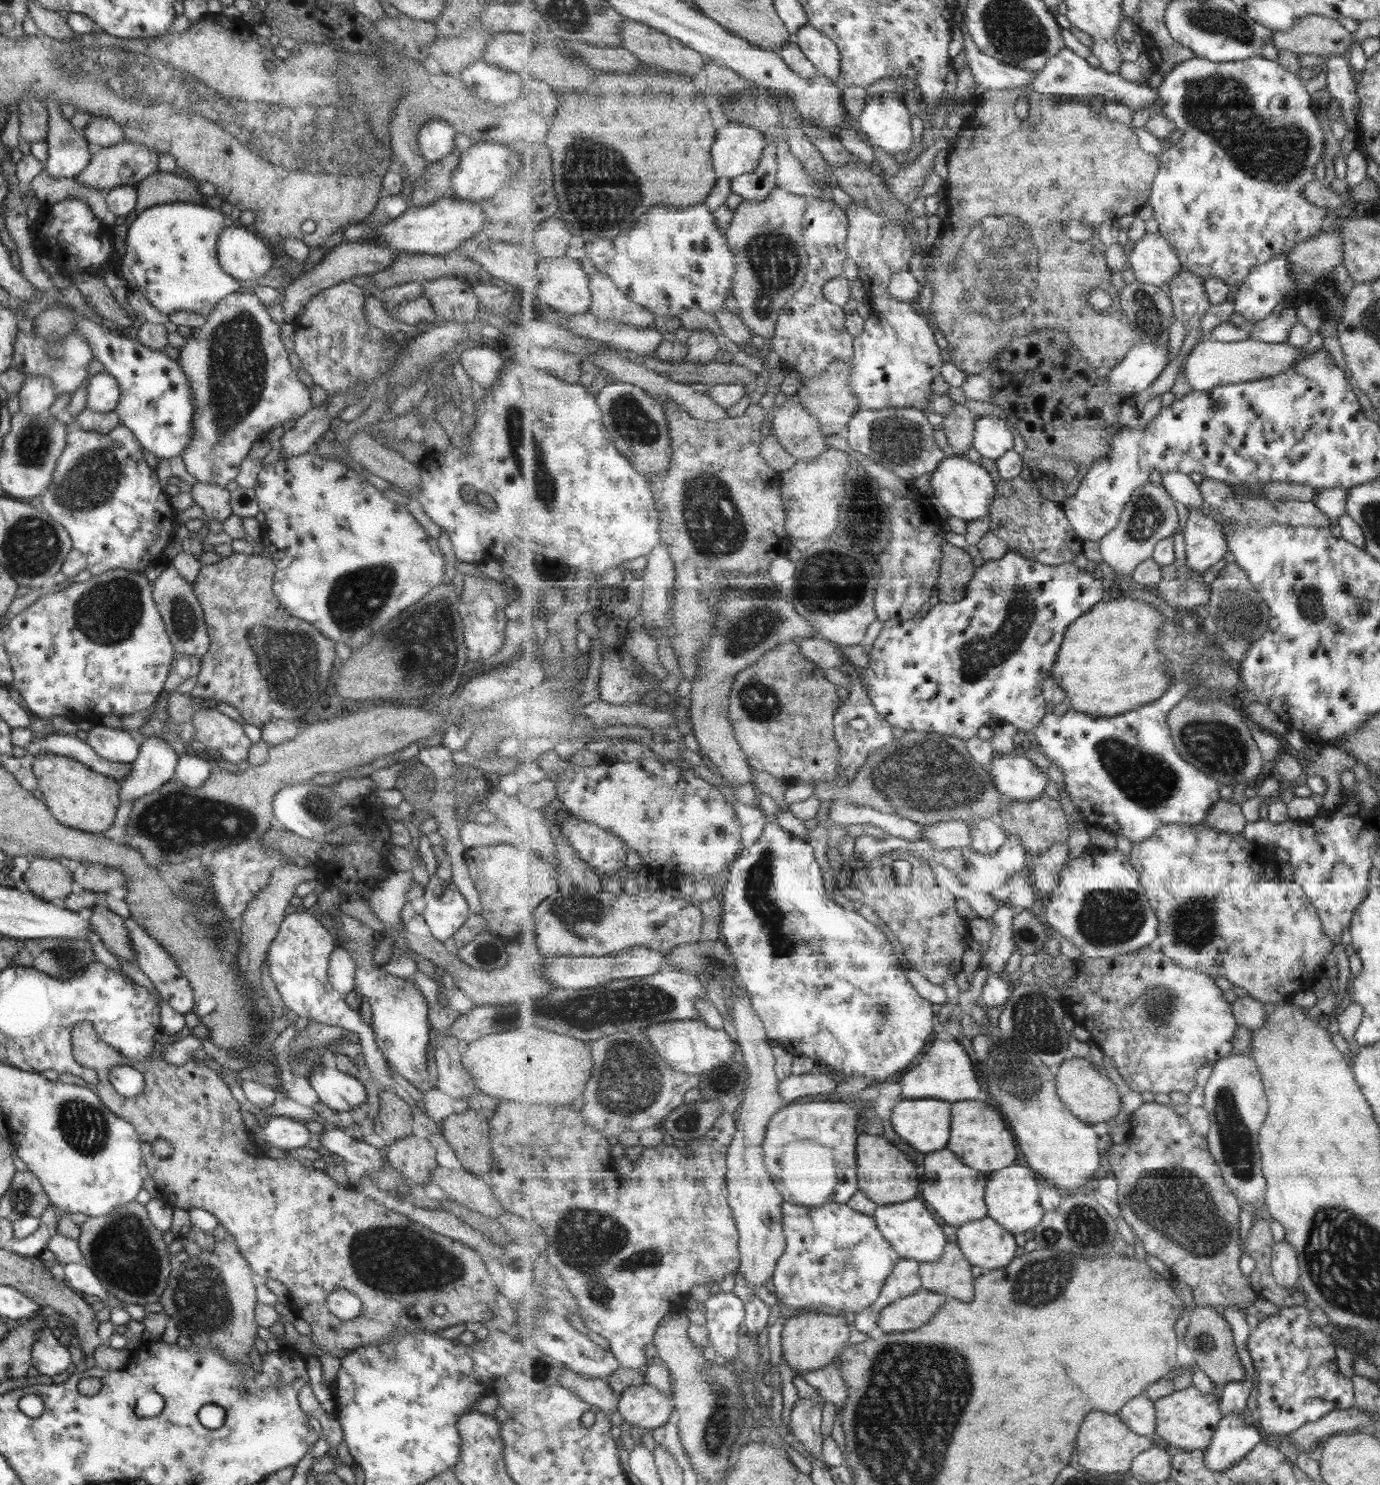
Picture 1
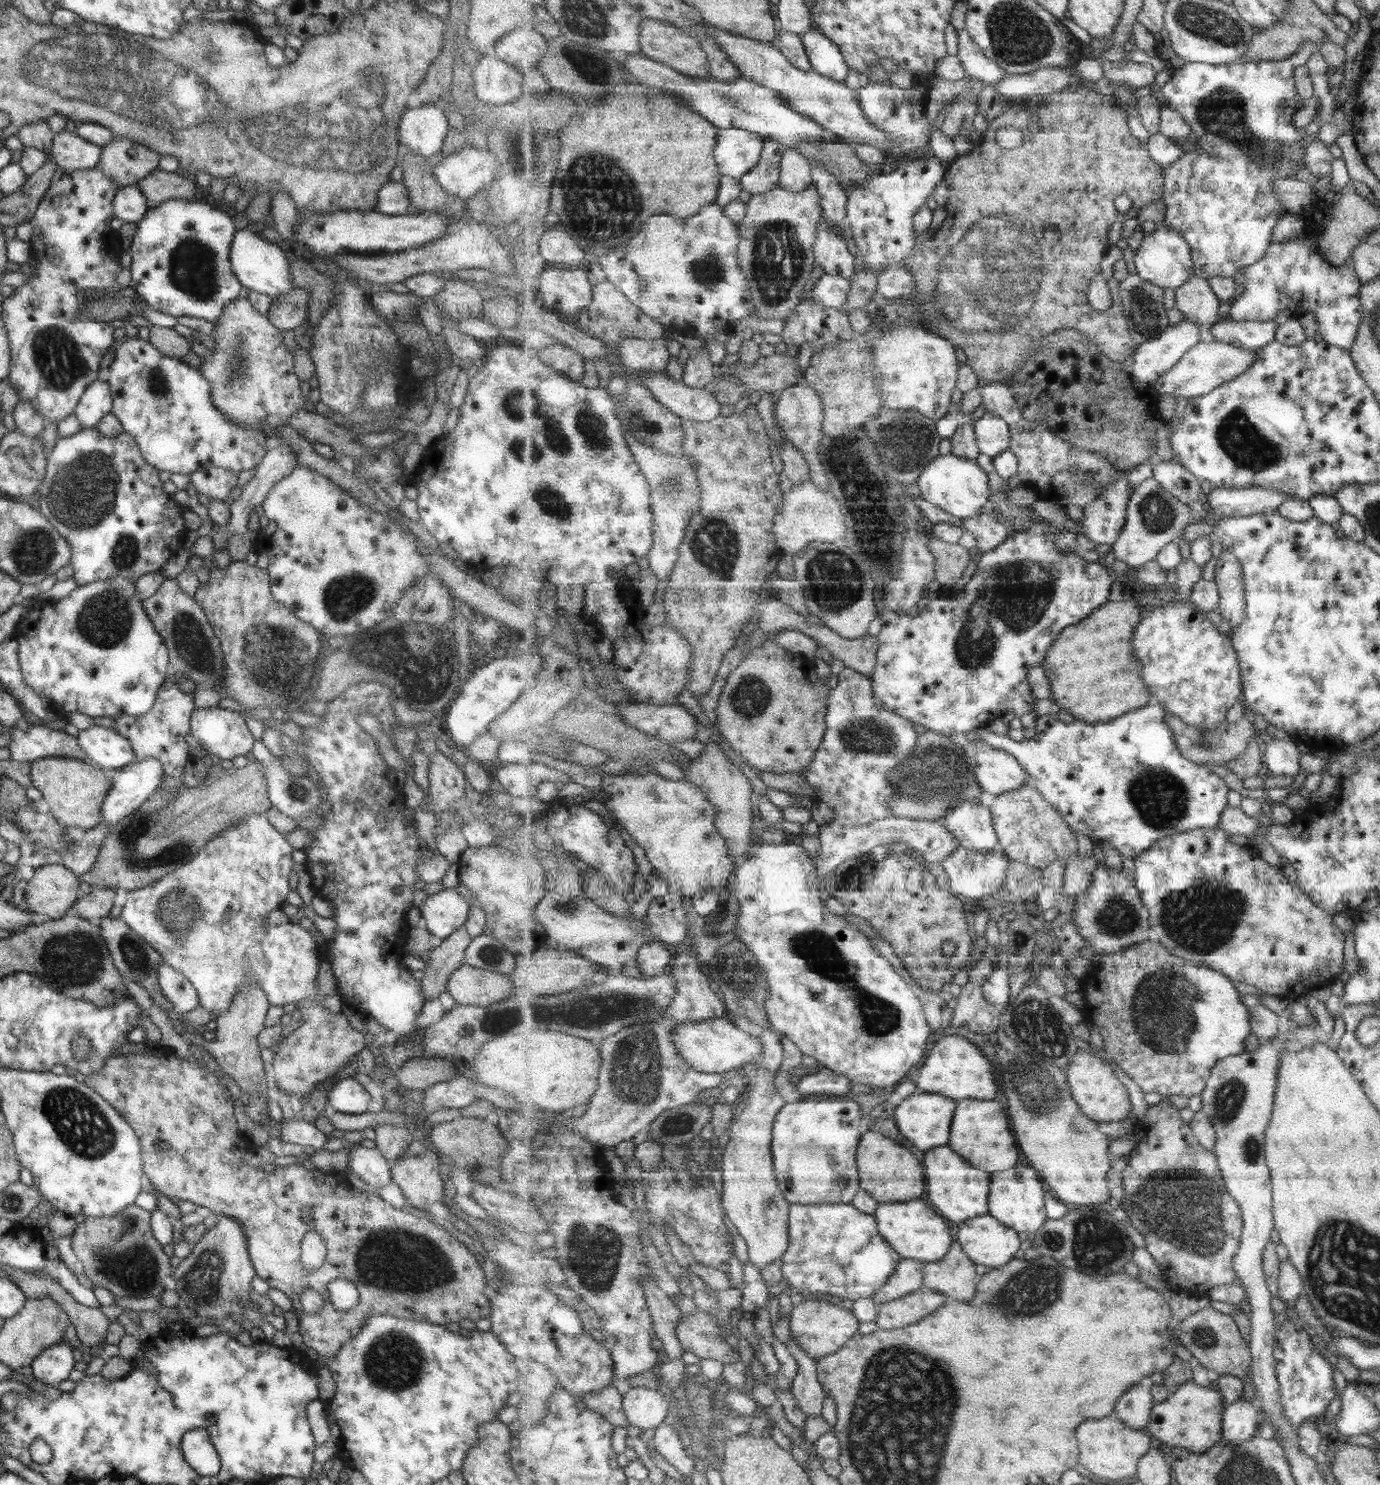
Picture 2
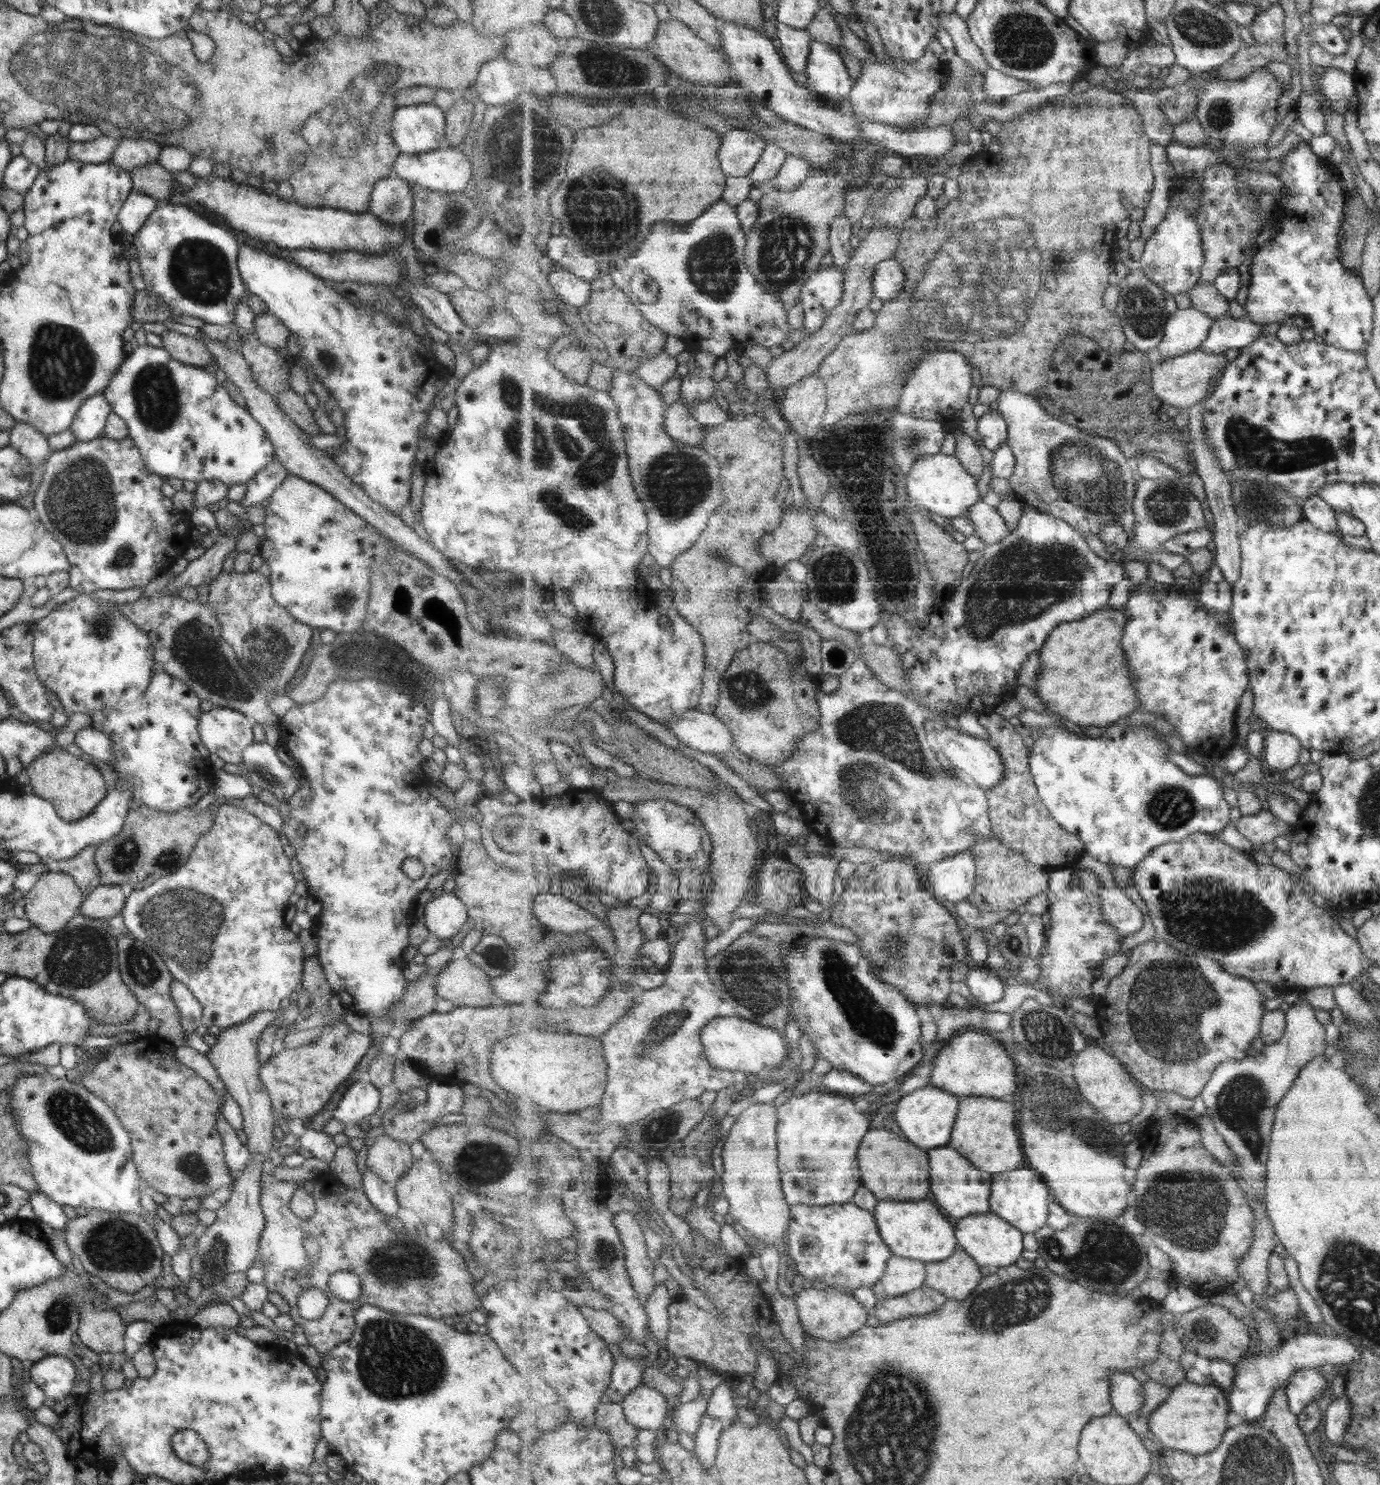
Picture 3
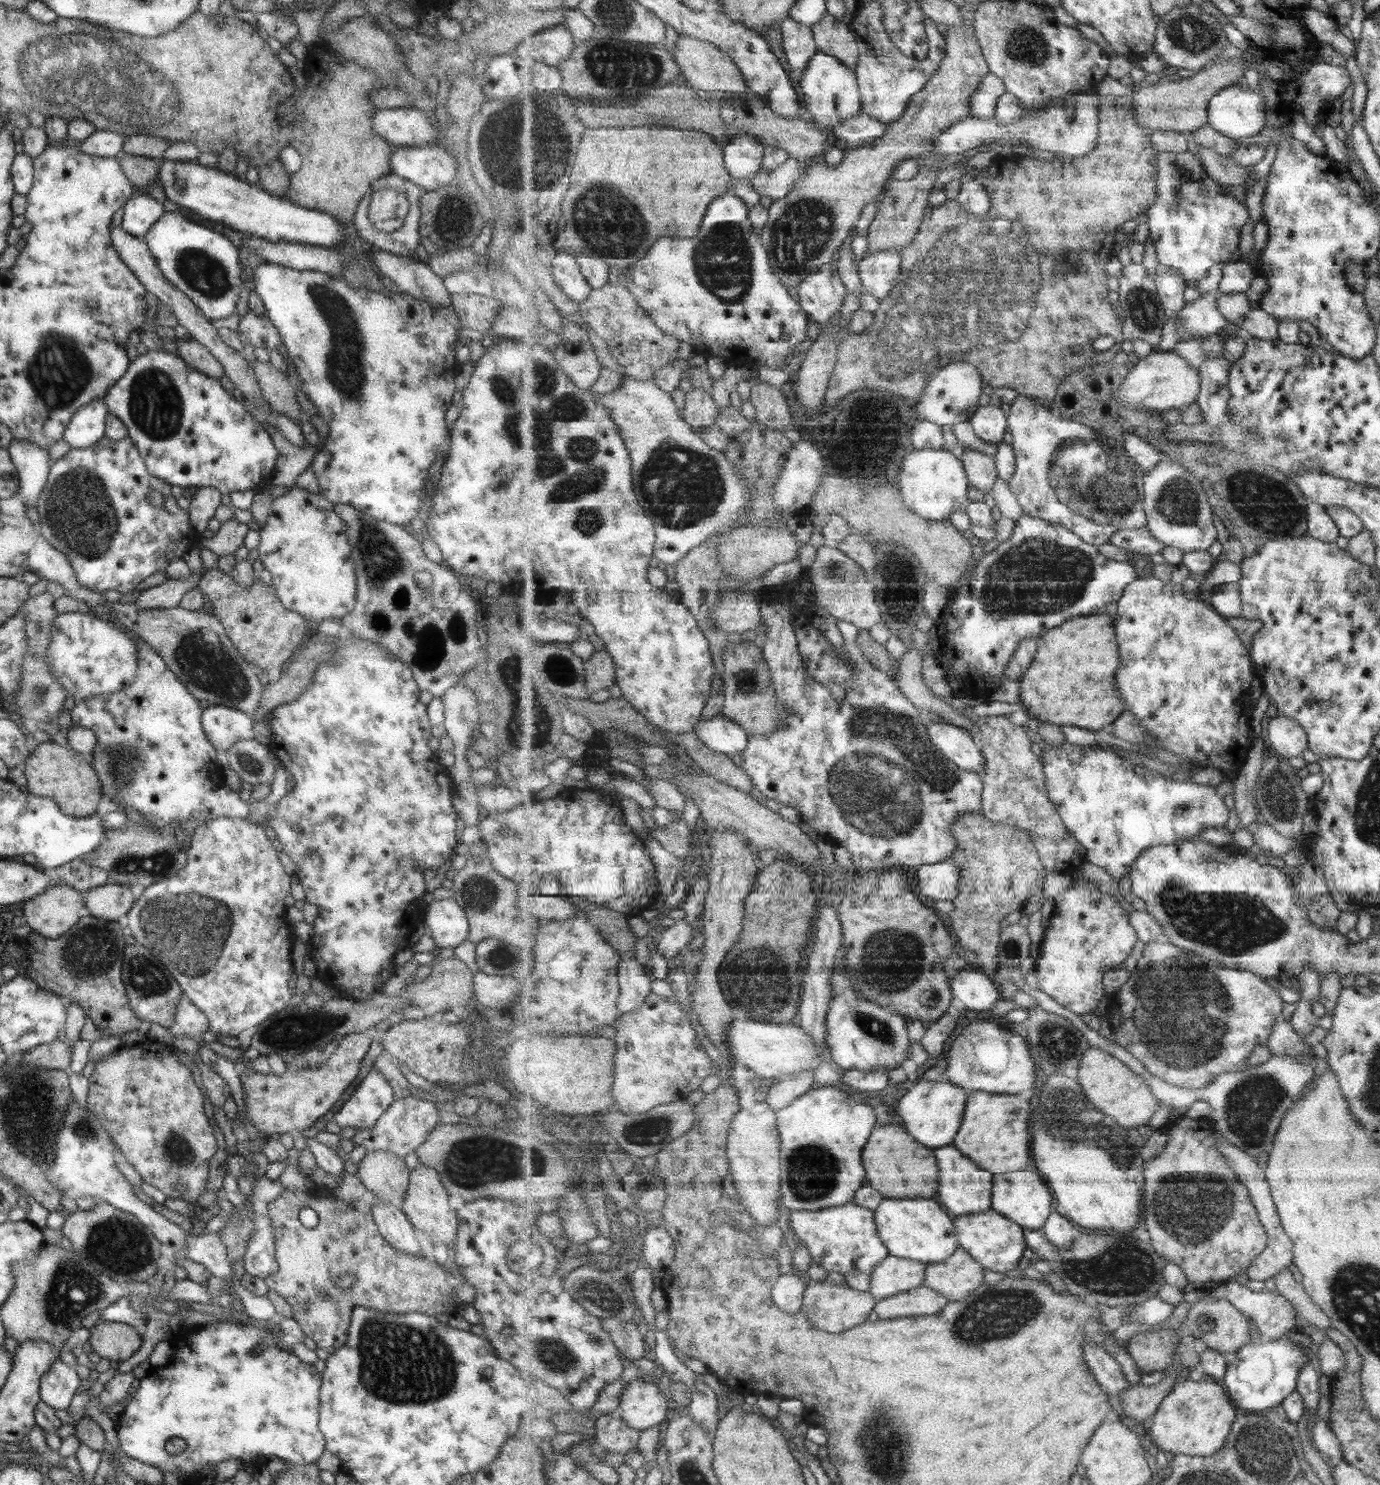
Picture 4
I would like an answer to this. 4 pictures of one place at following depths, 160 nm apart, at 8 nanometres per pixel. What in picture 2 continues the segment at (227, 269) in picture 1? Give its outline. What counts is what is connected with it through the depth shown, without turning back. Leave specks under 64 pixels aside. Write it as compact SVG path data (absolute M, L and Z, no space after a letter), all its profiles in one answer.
M237 229L233 233L229 246L229 267L244 291L268 294L273 300L286 295L295 289L289 282L289 264L290 262L283 256L283 252L277 246L265 242L263 238L243 229Z

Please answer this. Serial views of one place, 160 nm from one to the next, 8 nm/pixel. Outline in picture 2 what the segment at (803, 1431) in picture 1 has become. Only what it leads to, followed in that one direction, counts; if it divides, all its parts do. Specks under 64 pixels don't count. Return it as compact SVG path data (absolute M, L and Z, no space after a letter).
M792 1336L788 1348L799 1364L799 1371L790 1391L808 1417L821 1416L826 1392L818 1379L818 1362Z

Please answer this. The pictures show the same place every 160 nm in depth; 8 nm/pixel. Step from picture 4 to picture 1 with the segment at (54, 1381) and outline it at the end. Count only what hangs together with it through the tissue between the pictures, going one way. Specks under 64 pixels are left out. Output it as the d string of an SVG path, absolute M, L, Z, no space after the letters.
M45 1326L34 1334L30 1364L37 1369L38 1375L52 1378L64 1371L71 1371L69 1352L57 1342L57 1332Z

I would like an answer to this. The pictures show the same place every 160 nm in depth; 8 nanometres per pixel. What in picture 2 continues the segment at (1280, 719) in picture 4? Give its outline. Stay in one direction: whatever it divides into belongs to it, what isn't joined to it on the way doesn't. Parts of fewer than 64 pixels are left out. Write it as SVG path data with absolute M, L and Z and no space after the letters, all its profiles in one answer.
M1285 737L1282 740L1268 739L1263 756L1263 773L1277 776L1295 776L1301 772L1301 752L1297 740Z

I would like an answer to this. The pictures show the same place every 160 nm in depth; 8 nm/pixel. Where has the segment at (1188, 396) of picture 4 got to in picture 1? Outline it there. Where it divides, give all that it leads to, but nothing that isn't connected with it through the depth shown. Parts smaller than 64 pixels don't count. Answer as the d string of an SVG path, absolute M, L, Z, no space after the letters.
M1211 338L1197 343L1188 354L1184 364L1184 375L1195 390L1210 391L1227 384L1277 376L1291 368L1301 357L1300 350L1289 343L1268 343L1253 339L1223 342Z

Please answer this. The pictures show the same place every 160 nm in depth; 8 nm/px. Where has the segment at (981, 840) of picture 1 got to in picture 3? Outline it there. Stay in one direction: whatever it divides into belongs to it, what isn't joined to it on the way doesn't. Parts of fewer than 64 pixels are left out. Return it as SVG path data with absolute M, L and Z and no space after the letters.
M857 658L856 662L849 668L848 673L840 677L840 685L835 692L825 694L818 689L817 698L821 713L819 728L797 741L796 751L791 758L788 758L783 764L770 766L770 769L782 780L782 786L779 790L787 793L793 799L794 804L801 807L805 814L805 824L812 832L816 832L826 841L833 841L833 844L837 844L838 848L865 846L873 850L885 851L890 858L903 858L921 866L929 866L933 862L943 860L944 857L952 857L957 853L971 850L978 841L978 836L992 836L994 834L988 792L968 778L963 777L961 772L957 773L957 769L953 769L939 751L929 746L929 742L927 742L927 732L923 724L927 720L936 722L939 718L937 711L927 709L900 690L881 682L880 679L877 679L876 672L873 672L872 668L869 668L869 664L865 663L862 658Z

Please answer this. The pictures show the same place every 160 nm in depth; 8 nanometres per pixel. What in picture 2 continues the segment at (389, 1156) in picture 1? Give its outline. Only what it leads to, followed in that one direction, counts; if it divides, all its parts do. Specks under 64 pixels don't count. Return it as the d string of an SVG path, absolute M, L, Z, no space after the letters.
M434 1150L411 1156L401 1156L393 1166L393 1182L401 1188L410 1206L428 1210L431 1204L442 1202L443 1183L438 1172L437 1153Z

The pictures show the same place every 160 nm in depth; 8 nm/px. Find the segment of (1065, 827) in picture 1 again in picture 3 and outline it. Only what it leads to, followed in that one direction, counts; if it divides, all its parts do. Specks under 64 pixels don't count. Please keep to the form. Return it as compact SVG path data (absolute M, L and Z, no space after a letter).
M993 709L980 713L981 724L988 730L989 742L997 748L1004 758L1005 778L993 789L988 791L990 802L990 817L992 818L992 829L994 836L999 838L1005 846L1012 847L1017 852L1022 852L1025 858L1031 862L1043 866L1044 868L1056 868L1073 866L1077 862L1079 855L1087 850L1086 844L1076 835L1065 830L1056 818L1053 818L1049 812L1048 806L1045 806L1043 799L1040 798L1038 786L1033 778L1031 762L1029 762L1029 748L1023 742L1023 735L1017 734L1017 730L1009 722L1009 719L996 714Z

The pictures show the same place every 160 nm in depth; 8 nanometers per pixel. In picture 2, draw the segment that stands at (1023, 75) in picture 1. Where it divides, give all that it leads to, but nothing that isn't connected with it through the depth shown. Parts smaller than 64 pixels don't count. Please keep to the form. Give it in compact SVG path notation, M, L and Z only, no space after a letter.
M966 29L956 31L958 34L957 55L968 74L992 86L999 84L1008 72L984 53L984 49L973 40Z

